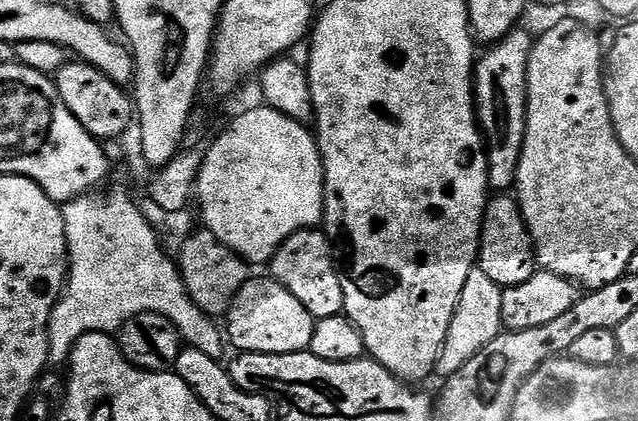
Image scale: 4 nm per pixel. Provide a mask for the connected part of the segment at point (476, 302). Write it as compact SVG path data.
M475 269L468 273L467 286L464 288L462 298L458 298L458 306L454 310L454 318L450 322L450 330L446 334L446 342L440 351L440 357L436 363L435 375L447 378L472 358L484 346L489 346L494 338L498 338L504 328L502 322L502 294L504 289L496 285L481 269Z

